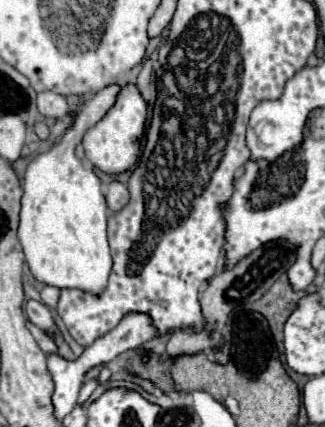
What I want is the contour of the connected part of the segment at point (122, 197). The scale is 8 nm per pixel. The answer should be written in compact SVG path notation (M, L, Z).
M120 182L108 184L106 202L108 202L110 212L120 212L128 204L128 188L124 184L120 184Z

